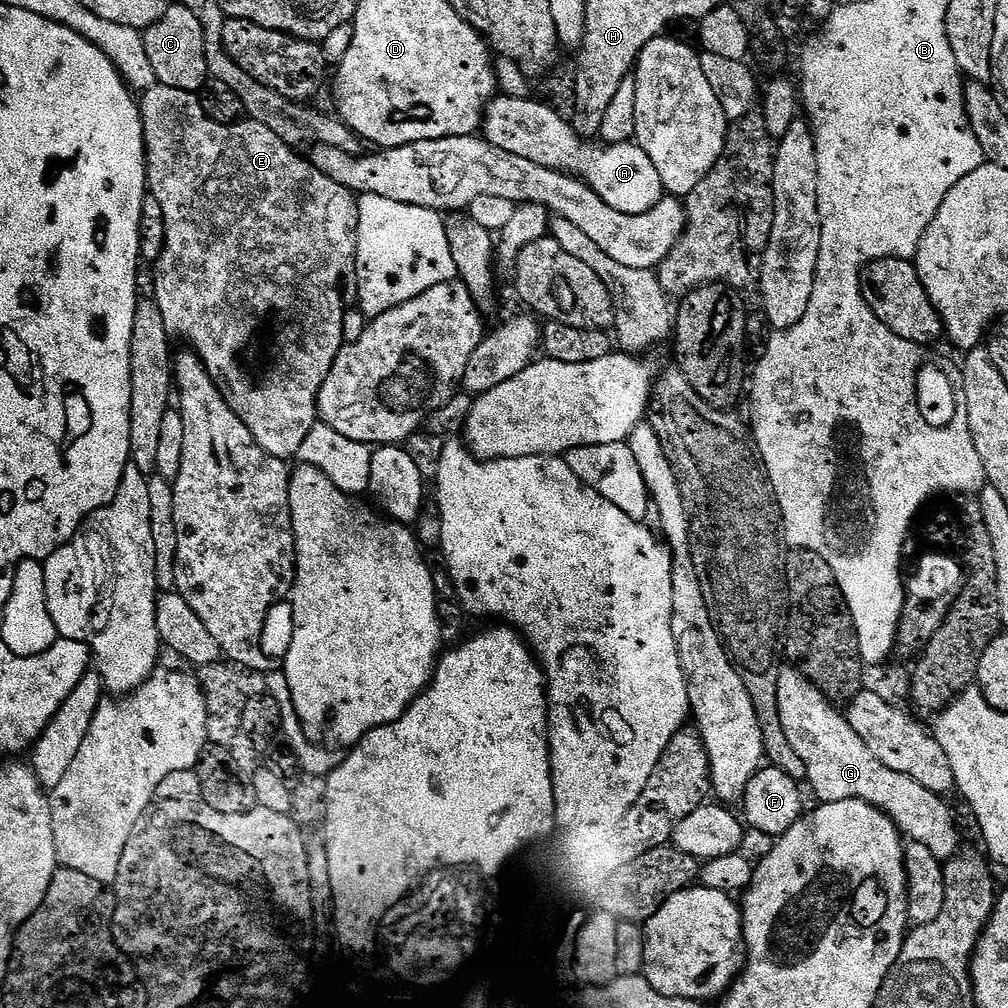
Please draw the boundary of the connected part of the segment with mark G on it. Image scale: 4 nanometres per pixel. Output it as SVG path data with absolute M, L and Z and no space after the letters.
M784 666L779 671L778 718L782 718L782 730L786 734L786 742L790 742L798 758L806 762L807 783L812 784L812 792L817 796L817 801L829 804L843 800L861 800L872 804L877 810L889 816L909 841L928 846L935 858L941 862L947 862L957 855L959 848L956 847L960 844L960 832L956 829L956 820L952 817L951 810L944 805L945 797L935 796L933 792L926 790L926 786L914 782L914 778L898 774L898 770L890 770L890 766L883 764L870 750L870 746L866 746L866 742L862 742L862 738L854 734L847 715L841 709L839 712L828 701L827 694L811 679L800 680L800 676L796 676L796 666Z

